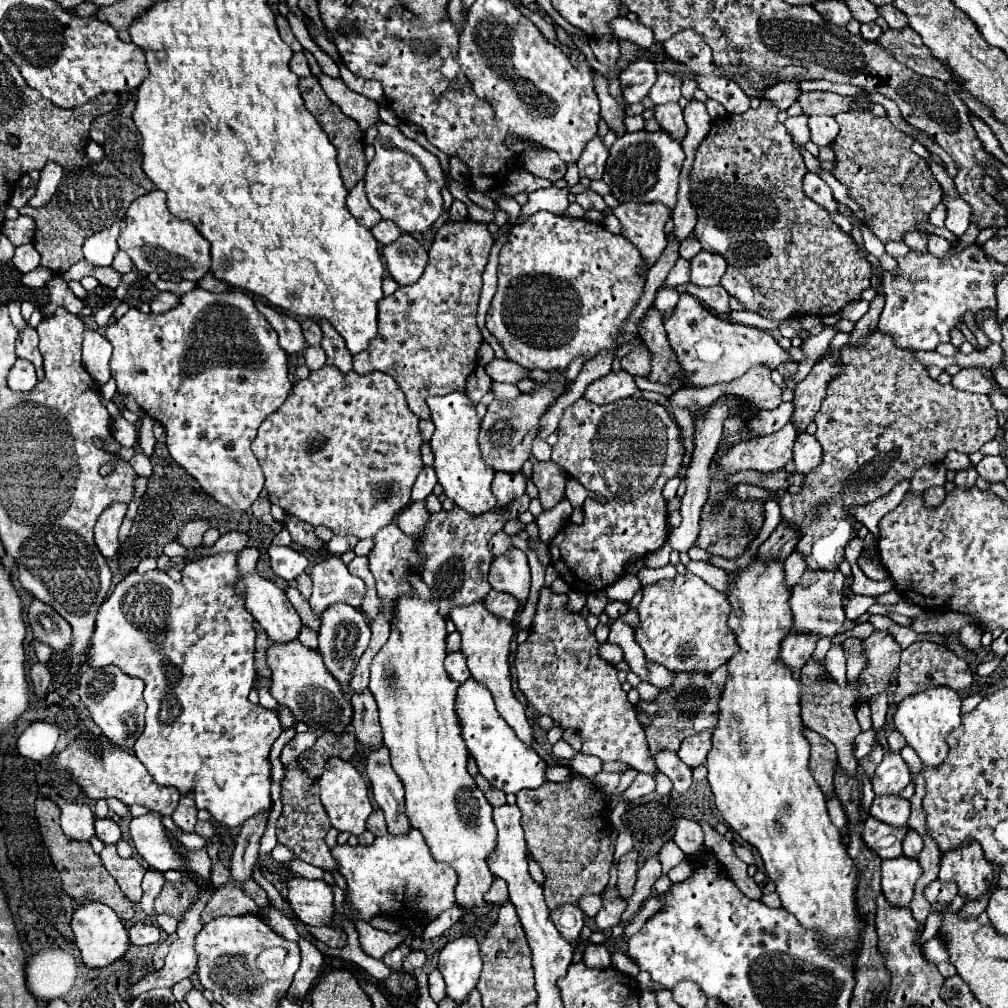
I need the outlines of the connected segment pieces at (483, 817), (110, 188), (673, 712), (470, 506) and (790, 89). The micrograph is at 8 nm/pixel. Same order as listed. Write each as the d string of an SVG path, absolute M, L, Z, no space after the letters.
M419 567L409 571L407 581L413 591L407 595L399 595L395 599L395 619L391 621L389 639L371 661L369 691L373 693L379 705L383 741L391 753L391 765L405 785L407 817L411 825L419 829L427 839L427 845L431 847L431 855L435 857L435 861L443 861L457 871L459 875L459 883L455 887L457 905L461 905L465 911L471 911L473 905L485 905L483 895L489 891L495 879L485 861L493 853L497 839L497 829L491 819L493 807L487 803L483 791L477 789L473 777L467 773L469 753L461 737L461 727L455 713L455 693L459 685L455 685L449 679L447 669L443 665L447 655L445 651L447 621L445 617L439 615L439 609L431 601L427 585L419 577Z
M101 159L99 163L87 163L65 173L53 199L47 205L43 207L27 205L19 209L19 215L27 215L35 221L33 245L41 253L41 265L61 275L73 263L83 259L81 245L89 235L103 231L113 223L119 223L125 217L129 203L145 193L147 189L127 179L119 169L113 167L109 159Z
M675 673L675 683L671 689L661 691L653 703L639 701L637 709L643 709L651 717L651 725L645 729L651 755L655 757L655 753L661 749L669 749L675 753L687 735L701 733L701 731L713 731L717 723L719 695L721 695L721 689L713 687L709 675Z
M449 393L443 397L429 397L427 405L431 409L431 419L435 423L435 433L431 437L431 447L435 453L435 471L445 495L455 503L455 507L465 509L471 515L483 515L495 509L497 499L491 493L491 481L495 471L487 467L481 459L477 435L481 419L475 411L473 401L465 393Z
M777 83L765 91L765 99L775 103L781 111L787 111L801 95L801 89L795 83Z

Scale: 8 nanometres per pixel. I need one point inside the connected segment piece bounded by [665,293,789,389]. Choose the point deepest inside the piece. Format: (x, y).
(710, 350)

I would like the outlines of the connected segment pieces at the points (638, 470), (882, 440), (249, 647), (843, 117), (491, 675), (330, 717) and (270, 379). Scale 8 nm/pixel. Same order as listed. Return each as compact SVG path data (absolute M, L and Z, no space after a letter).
M631 395L607 405L595 405L581 397L577 403L565 409L559 421L559 441L553 445L553 461L559 463L559 467L569 477L575 477L585 489L609 499L605 505L587 499L583 508L583 525L567 527L565 524L549 543L551 561L571 589L581 593L607 589L625 573L625 565L631 557L643 557L651 551L657 551L667 541L667 501L663 499L661 491L663 485L679 473L681 459L683 443L677 423L671 421L671 415L665 411L665 407L643 399L641 395Z
M871 331L871 335L859 343L859 347L843 347L839 351L839 363L843 363L843 371L831 379L827 387L827 395L821 403L821 409L815 415L817 433L815 439L823 447L823 463L809 475L805 475L807 485L801 493L777 495L767 489L759 489L755 485L737 485L731 493L743 501L777 501L781 507L783 521L793 525L799 531L797 551L803 553L809 569L833 571L843 559L843 547L857 533L853 531L853 519L847 515L851 505L865 505L883 497L891 491L891 487L903 479L911 479L913 473L923 465L941 463L945 453L955 449L959 453L975 453L979 447L991 439L999 429L995 421L995 409L987 395L975 395L967 391L959 391L953 385L939 385L939 381L927 375L927 367L915 359L915 351L903 351L895 347L887 335L879 335L879 331Z
M219 553L219 555L209 555L195 563L186 563L182 570L182 579L179 583L175 583L165 571L149 571L149 573L129 573L123 581L117 583L115 591L111 593L111 597L101 605L99 613L97 613L97 621L95 621L95 635L91 637L91 649L87 649L87 665L93 669L99 667L107 667L107 665L115 665L123 671L127 671L127 675L137 677L145 683L145 703L147 703L147 711L145 711L145 731L143 735L137 739L135 743L135 757L147 767L147 771L151 773L151 777L159 783L159 785L167 785L167 787L175 787L181 795L195 795L195 807L197 809L207 809L211 813L211 817L233 829L233 827L243 827L243 823L253 817L255 813L267 811L271 809L271 797L269 797L269 751L273 741L281 735L281 727L279 727L279 717L261 707L261 705L253 705L249 703L247 695L253 687L253 679L255 679L255 667L253 667L253 653L255 653L255 629L253 629L253 615L245 609L243 605L243 595L237 593L237 581L239 581L239 569L237 569L237 553Z
M849 111L839 113L835 119L841 127L835 143L831 145L835 151L835 177L843 185L847 185L849 195L863 207L865 215L871 221L869 229L879 241L901 241L905 231L915 231L915 223L927 221L931 209L935 209L941 203L941 185L931 175L931 169L925 163L925 159L911 151L913 139L897 131L887 117L875 117L871 111Z
M483 601L473 603L469 607L453 607L449 613L449 619L455 623L457 631L461 633L461 653L467 657L467 667L471 671L471 677L479 683L485 683L487 689L493 695L495 707L499 715L513 727L517 737L529 747L533 741L531 725L527 723L523 705L515 699L511 689L511 673L509 673L509 643L513 639L513 623L499 619L497 615L491 615Z
M299 641L277 645L273 643L267 649L267 663L273 671L271 675L271 695L277 703L289 707L297 721L303 721L311 729L331 731L337 737L351 729L353 707L347 701L349 697L339 687L339 681L325 669L323 657L317 651L303 647Z
M195 287L193 291L185 293L181 297L181 303L179 307L175 307L173 311L167 311L163 315L155 315L155 313L141 313L139 309L129 309L127 315L123 315L121 319L113 321L107 329L105 329L105 337L107 341L113 345L113 357L111 357L111 375L115 377L117 381L117 391L121 395L131 395L137 405L153 419L157 419L163 427L165 427L165 433L167 433L167 439L165 439L165 445L171 453L171 457L191 475L199 481L201 489L205 493L209 493L211 497L215 497L215 501L223 503L225 507L229 509L235 509L235 511L247 511L253 501L257 499L257 495L261 493L263 489L263 471L257 463L257 457L253 455L251 451L251 443L257 435L257 429L259 425L263 423L263 419L267 419L273 411L277 411L281 407L281 403L287 399L289 391L291 391L291 383L287 379L287 353L279 347L277 343L277 335L273 331L273 327L269 327L267 319L255 311L255 305L253 305L253 299L241 291L229 291L229 293L209 293L201 287Z

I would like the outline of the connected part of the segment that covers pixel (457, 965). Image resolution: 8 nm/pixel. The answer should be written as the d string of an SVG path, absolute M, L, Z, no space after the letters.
M473 935L451 939L439 955L439 971L443 973L447 995L461 1003L475 989L481 975L479 943Z

